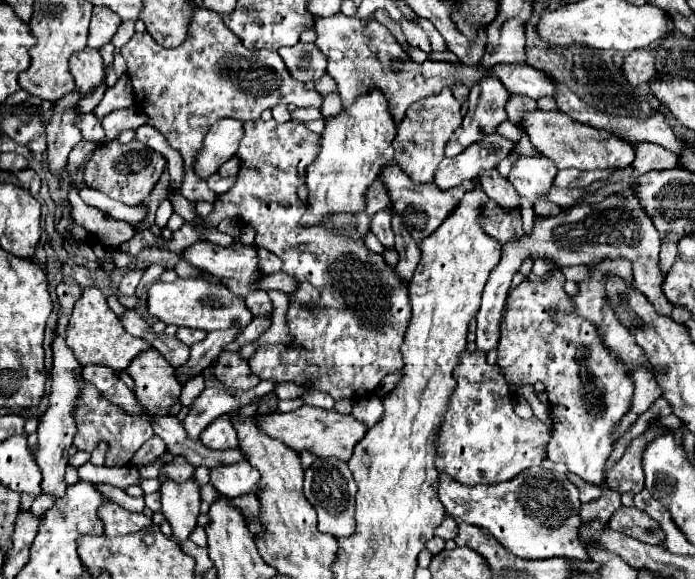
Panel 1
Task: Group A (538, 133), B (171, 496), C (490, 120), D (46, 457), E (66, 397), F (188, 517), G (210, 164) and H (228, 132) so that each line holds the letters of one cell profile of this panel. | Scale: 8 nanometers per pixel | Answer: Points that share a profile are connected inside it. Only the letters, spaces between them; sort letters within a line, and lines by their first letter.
A
B F
C
D E
G H

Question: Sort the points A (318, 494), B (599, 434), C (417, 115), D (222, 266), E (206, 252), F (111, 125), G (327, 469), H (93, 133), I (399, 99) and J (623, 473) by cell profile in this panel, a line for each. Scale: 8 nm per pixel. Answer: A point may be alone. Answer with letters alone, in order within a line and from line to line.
A G
B
C
D E
F
H
I
J

